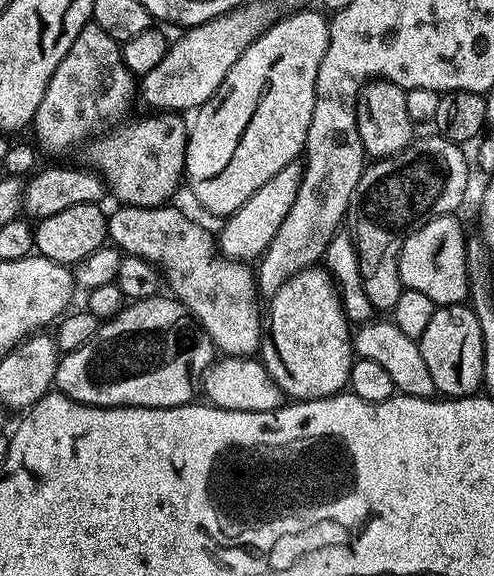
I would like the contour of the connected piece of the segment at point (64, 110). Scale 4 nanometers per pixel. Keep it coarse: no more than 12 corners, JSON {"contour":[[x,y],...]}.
{"contour":[[74,37],[31,121],[41,152],[78,146],[132,95],[118,40]]}

